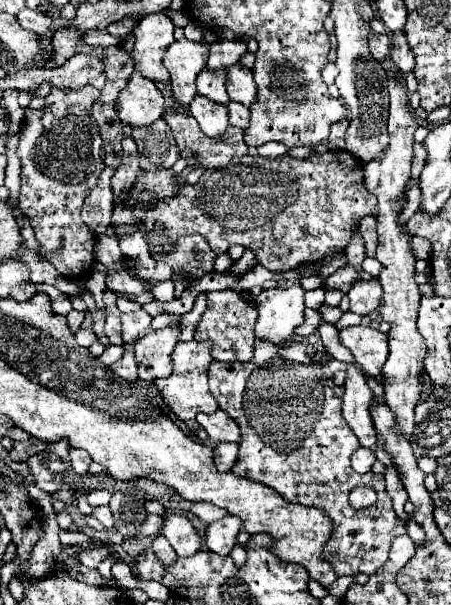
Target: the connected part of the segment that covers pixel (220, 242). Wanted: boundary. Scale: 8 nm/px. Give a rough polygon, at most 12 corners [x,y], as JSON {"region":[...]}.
{"region":[[346,151],[244,155],[144,223],[284,273],[376,215]]}

